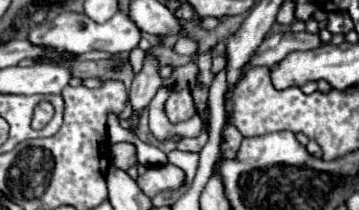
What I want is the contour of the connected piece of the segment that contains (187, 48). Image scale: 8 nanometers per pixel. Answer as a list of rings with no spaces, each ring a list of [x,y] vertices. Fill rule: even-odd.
[[[180,36],[176,46],[174,46],[176,54],[186,54],[186,56],[194,56],[196,54],[196,42],[190,36]]]

